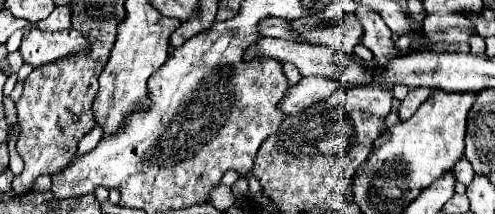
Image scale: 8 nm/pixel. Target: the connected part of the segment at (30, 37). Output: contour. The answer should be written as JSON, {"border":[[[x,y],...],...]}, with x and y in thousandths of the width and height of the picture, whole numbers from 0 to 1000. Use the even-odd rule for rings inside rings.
{"border":[[[61,136],[48,154],[40,210],[48,294],[61,294],[65,313],[113,285],[113,266],[133,266],[170,238],[178,238],[174,182],[149,136],[129,136],[129,145]]]}

